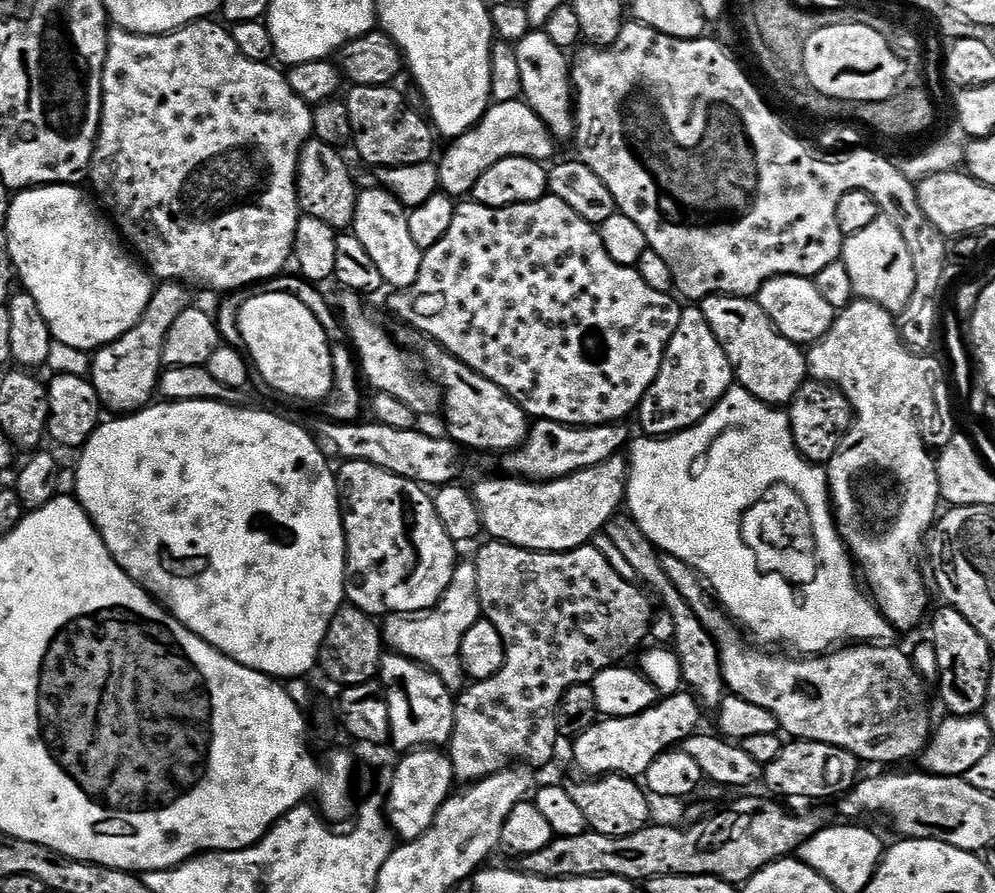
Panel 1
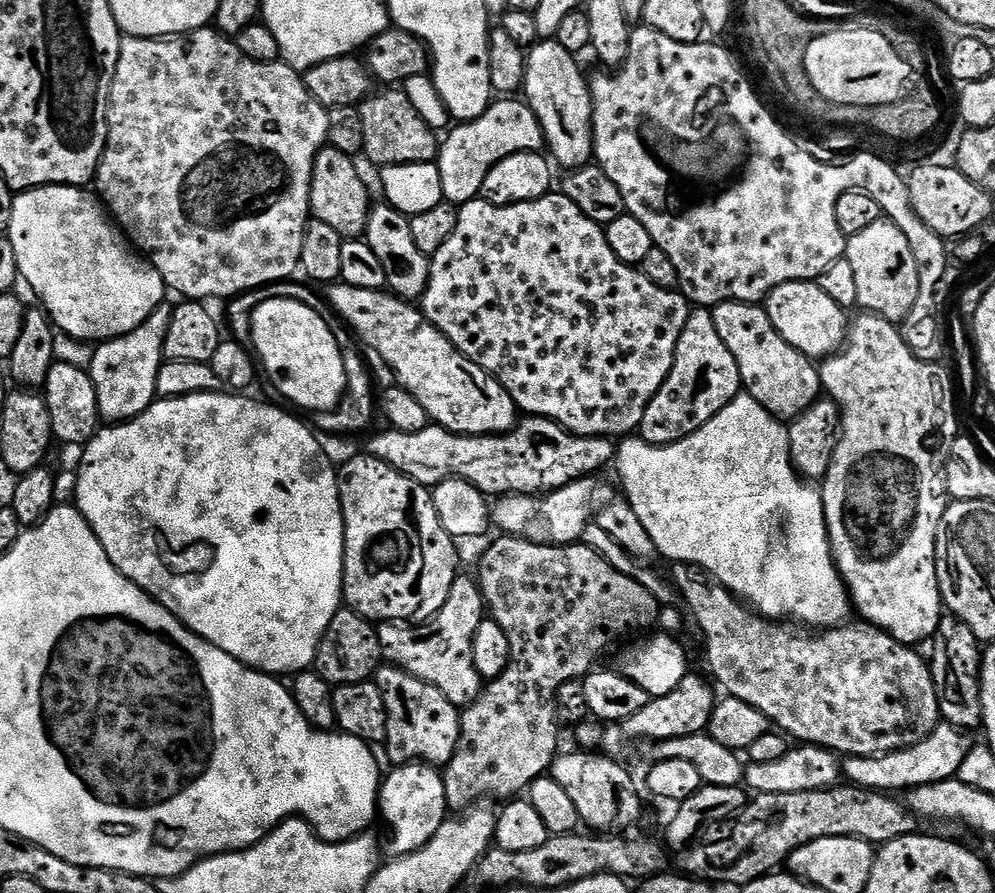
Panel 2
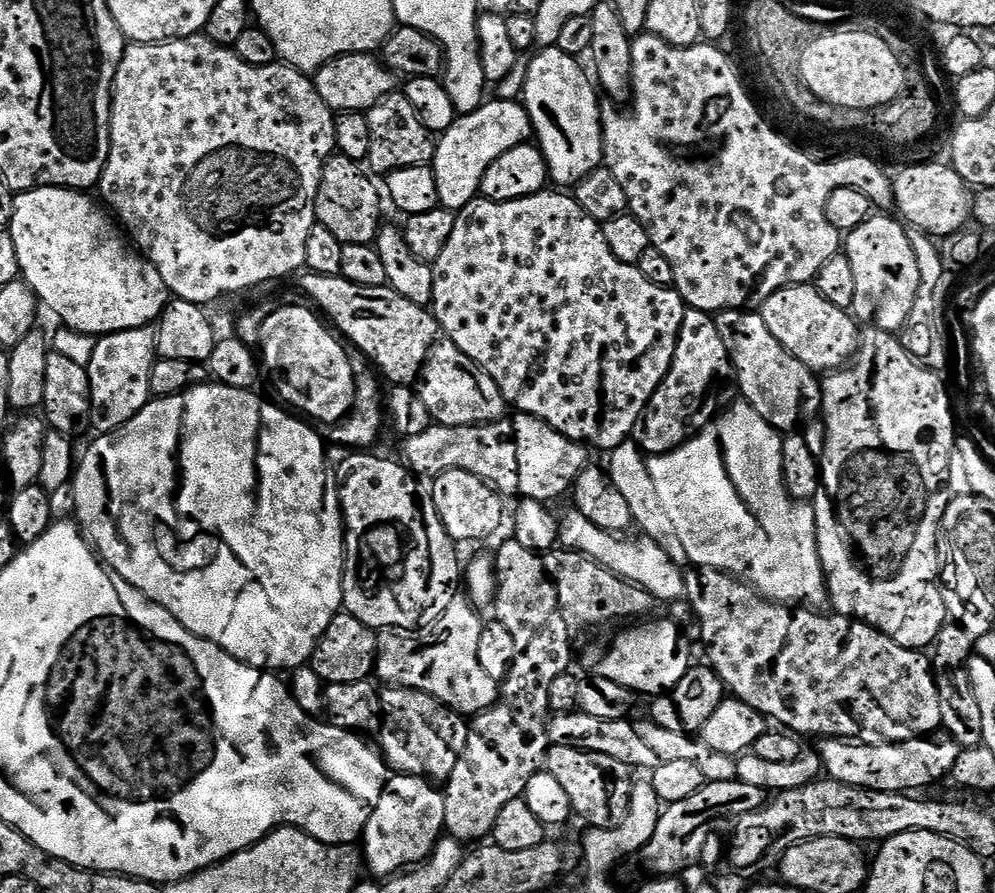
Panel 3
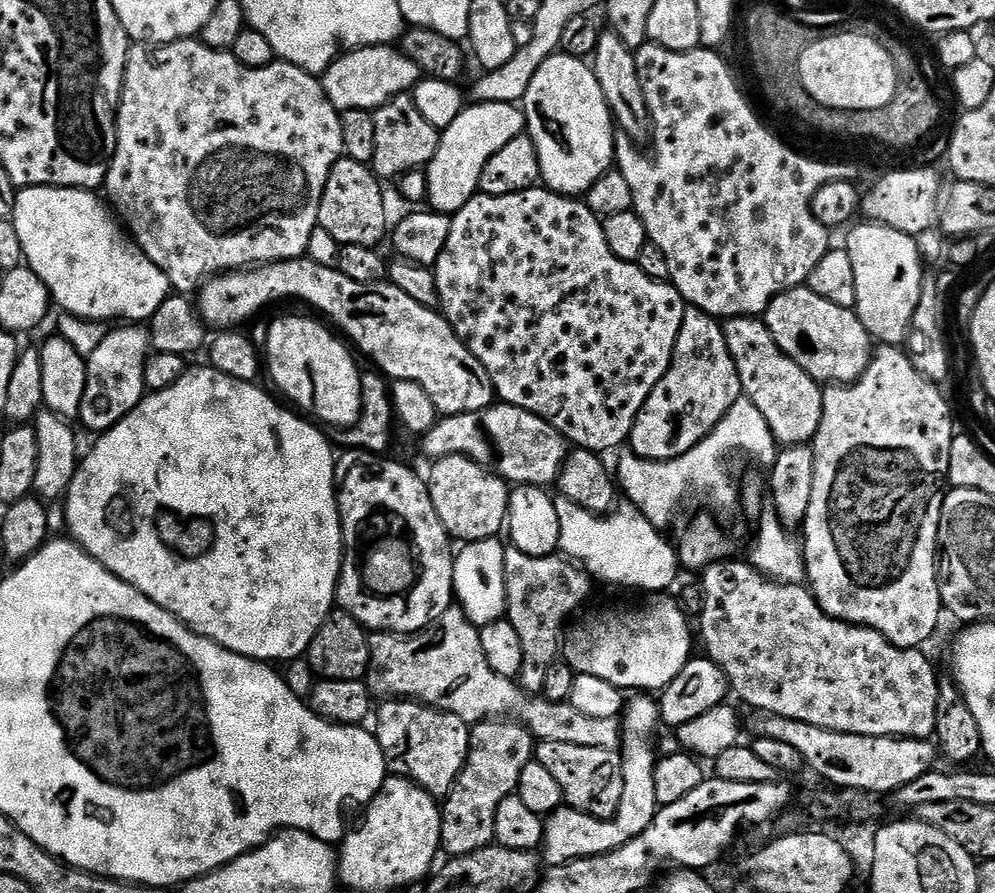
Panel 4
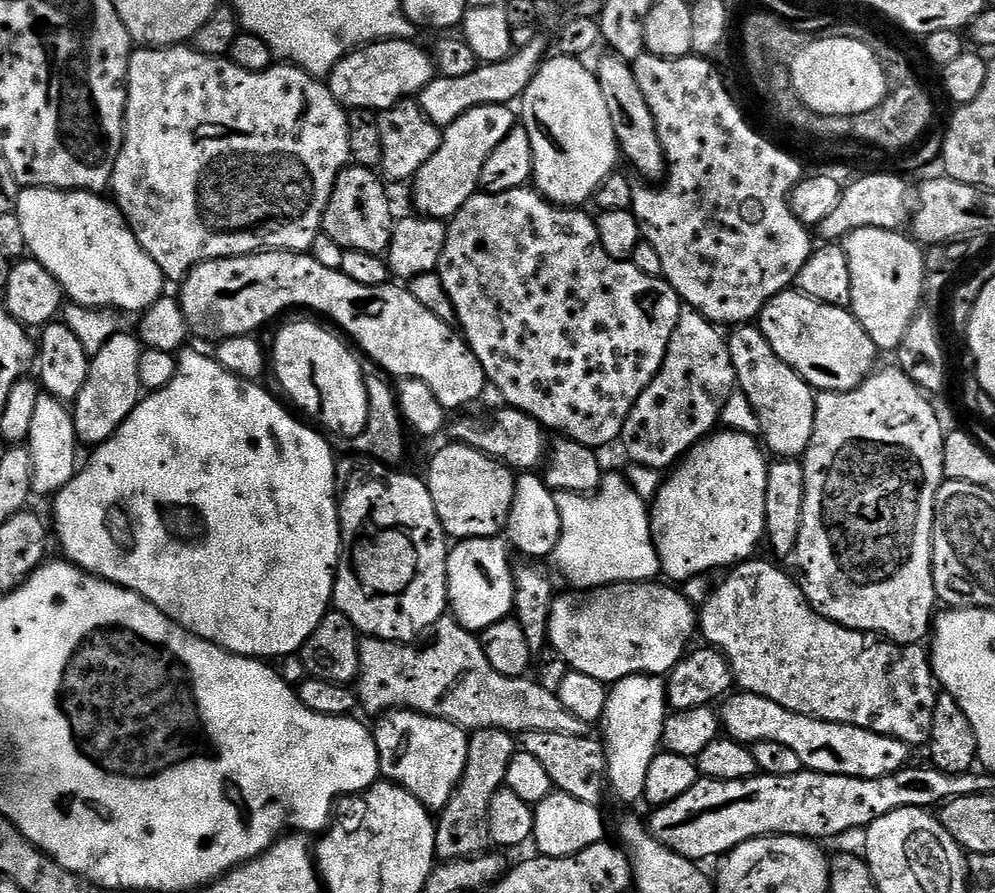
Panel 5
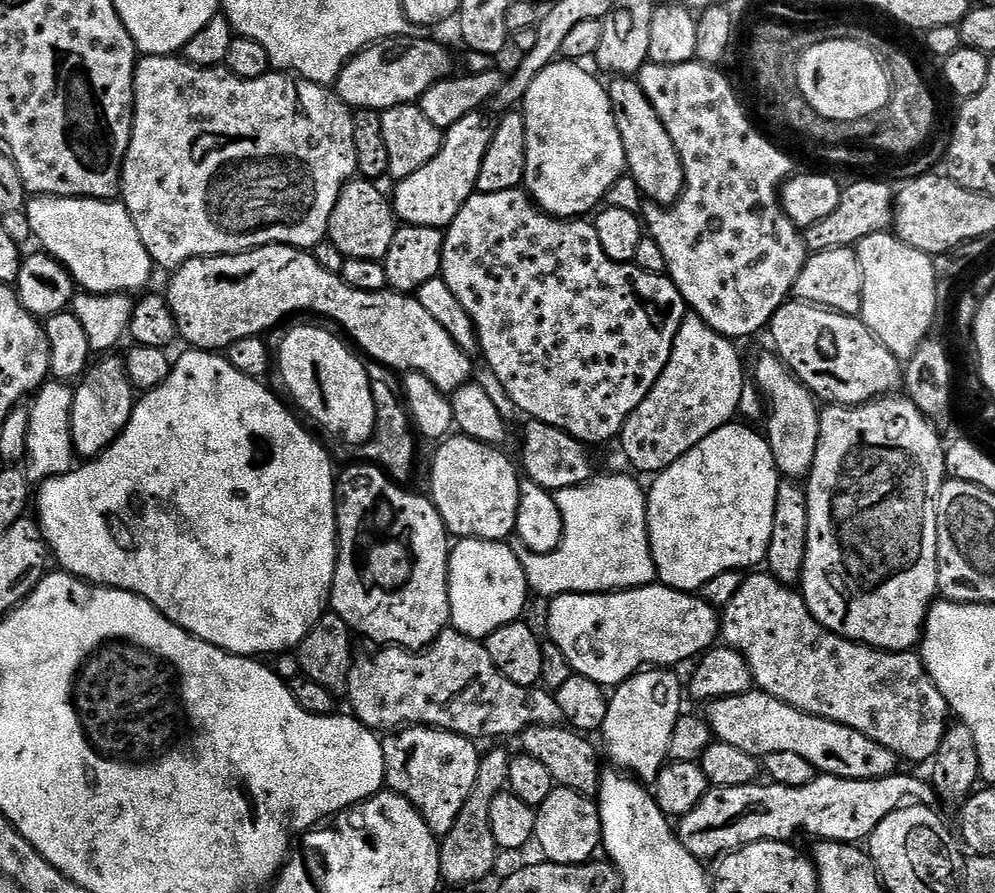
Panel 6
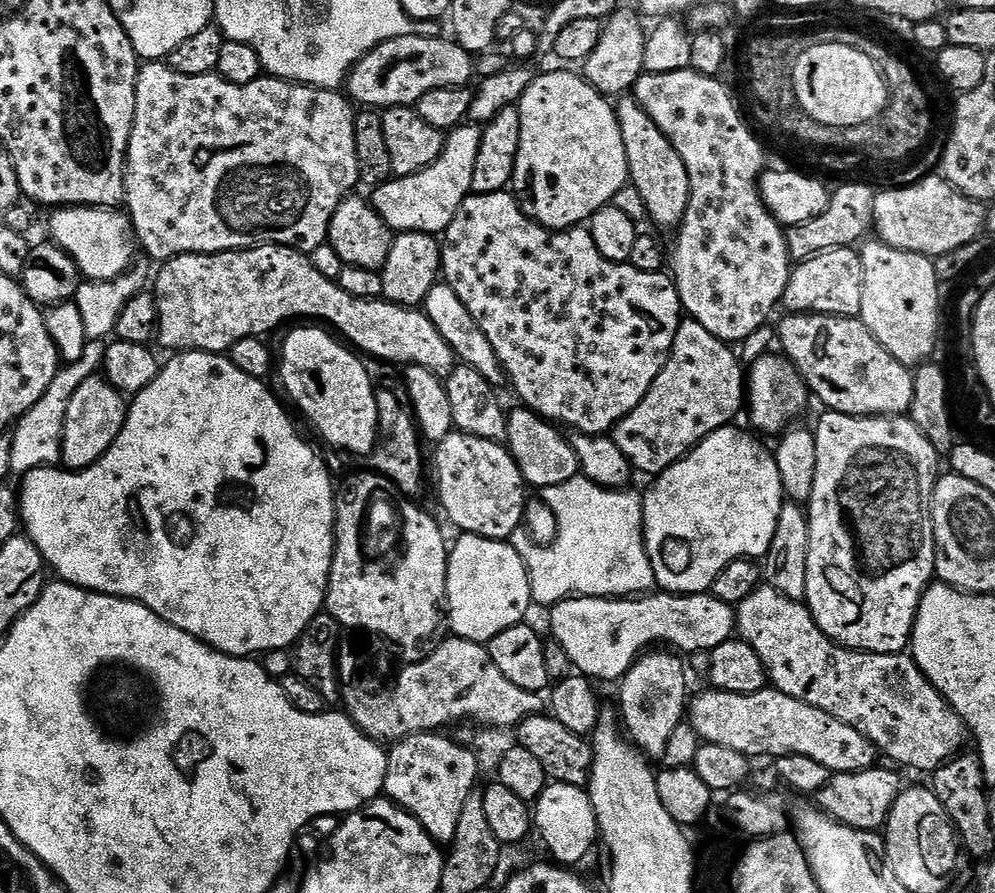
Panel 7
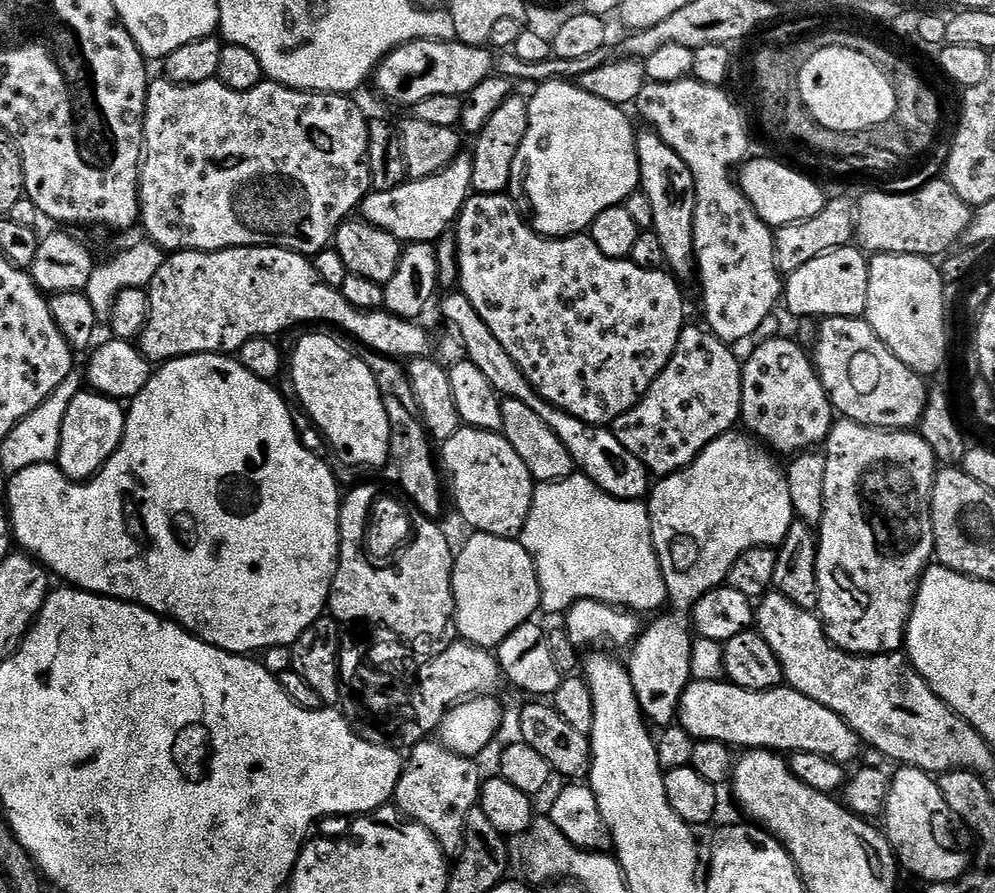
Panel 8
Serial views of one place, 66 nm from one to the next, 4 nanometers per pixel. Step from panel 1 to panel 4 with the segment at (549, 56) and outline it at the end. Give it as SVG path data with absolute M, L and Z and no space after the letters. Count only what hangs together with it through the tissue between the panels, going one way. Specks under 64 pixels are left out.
M557 54L546 58L546 62L538 66L538 74L534 74L530 90L526 90L522 111L526 134L534 142L538 154L540 180L548 191L559 196L583 197L590 186L594 186L594 182L613 167L612 159L618 156L618 148L616 152L617 133L612 123L612 111L606 106L606 98L602 98L598 78L594 78L591 67L581 57Z

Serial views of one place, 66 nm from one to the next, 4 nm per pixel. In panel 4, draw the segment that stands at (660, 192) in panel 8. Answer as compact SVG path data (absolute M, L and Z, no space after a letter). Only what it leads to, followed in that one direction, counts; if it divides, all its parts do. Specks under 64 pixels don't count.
M611 30L601 31L598 46L590 57L590 67L594 78L598 78L598 86L602 86L602 98L606 98L606 106L612 111L613 125L621 133L624 131L632 140L647 141L652 126L652 115L648 113L646 94L642 94L635 51L628 48L618 38L618 34Z

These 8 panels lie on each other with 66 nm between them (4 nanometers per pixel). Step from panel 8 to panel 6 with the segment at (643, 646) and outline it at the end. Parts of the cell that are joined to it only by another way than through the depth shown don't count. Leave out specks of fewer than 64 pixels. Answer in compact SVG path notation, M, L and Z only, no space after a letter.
M641 670L635 676L625 680L623 684L615 685L611 693L606 722L602 729L602 737L608 743L608 752L617 769L631 774L641 782L655 781L656 776L669 763L670 737L674 735L674 726L682 715L680 708L680 692L682 696L682 680L675 676L672 670Z

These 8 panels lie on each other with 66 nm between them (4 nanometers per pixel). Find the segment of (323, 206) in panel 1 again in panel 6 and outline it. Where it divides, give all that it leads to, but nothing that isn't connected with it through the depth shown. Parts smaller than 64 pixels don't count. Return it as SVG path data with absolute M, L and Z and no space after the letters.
M363 178L349 180L334 206L334 214L330 214L327 243L338 246L345 258L366 258L383 262L390 250L390 242L394 242L398 227L396 212L392 209L391 199L380 193L380 187L379 183Z

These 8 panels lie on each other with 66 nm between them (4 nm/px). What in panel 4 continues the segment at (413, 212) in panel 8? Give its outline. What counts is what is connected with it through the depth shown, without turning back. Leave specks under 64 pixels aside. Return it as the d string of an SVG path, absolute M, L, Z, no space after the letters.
M472 102L465 106L458 114L458 118L454 118L454 122L450 122L450 126L441 131L440 145L426 169L428 177L427 203L430 205L431 211L454 214L458 210L462 210L462 206L466 206L466 202L470 202L473 196L480 192L480 179L482 170L486 170L486 162L490 162L490 158L494 158L494 154L498 150L502 150L502 146L506 146L506 142L525 135L525 132L524 113L516 104Z

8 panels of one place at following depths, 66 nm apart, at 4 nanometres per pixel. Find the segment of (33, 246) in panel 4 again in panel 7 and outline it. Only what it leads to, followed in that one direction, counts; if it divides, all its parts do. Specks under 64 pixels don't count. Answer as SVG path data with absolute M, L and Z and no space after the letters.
M57 208L51 216L52 221L48 224L49 230L52 231L51 239L80 267L81 277L88 280L113 280L133 267L137 259L135 256L136 252L138 253L138 241L132 230L132 221L123 211L110 208Z

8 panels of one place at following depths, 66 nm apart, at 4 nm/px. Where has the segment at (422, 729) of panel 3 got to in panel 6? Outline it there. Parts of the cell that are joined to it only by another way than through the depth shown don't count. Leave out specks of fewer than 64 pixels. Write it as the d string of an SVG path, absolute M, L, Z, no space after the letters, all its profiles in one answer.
M408 726L399 735L385 735L382 743L387 787L418 809L437 838L450 834L450 826L462 814L462 806L466 806L466 798L470 798L478 778L482 752L476 749L479 748L477 741L442 728Z

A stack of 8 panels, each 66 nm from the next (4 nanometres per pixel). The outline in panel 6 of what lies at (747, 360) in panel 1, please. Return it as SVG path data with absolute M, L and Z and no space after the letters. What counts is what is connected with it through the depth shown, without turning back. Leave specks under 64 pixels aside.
M775 354L758 357L756 365L753 368L751 365L750 376L751 379L752 376L756 379L755 387L766 405L766 435L770 442L770 450L774 450L774 462L781 477L803 481L814 466L814 454L818 454L821 409L816 397Z

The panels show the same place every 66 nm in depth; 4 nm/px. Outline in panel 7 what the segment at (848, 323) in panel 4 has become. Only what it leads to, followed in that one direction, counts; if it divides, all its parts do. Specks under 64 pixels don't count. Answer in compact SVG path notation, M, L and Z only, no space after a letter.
M788 314L780 324L780 344L783 355L791 360L808 386L808 391L825 405L825 409L847 416L903 416L911 409L914 398L912 372L894 359L877 342L864 321L850 316L813 316Z

